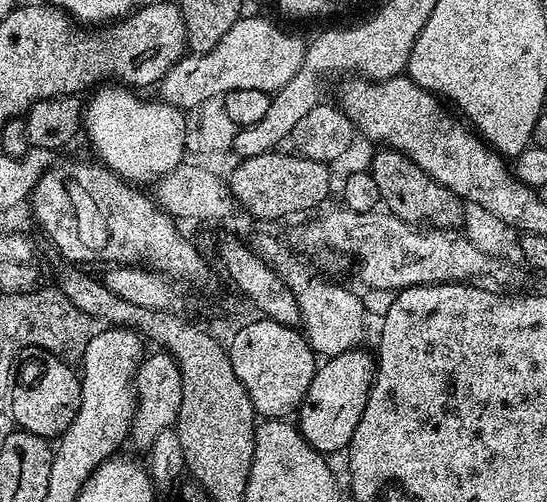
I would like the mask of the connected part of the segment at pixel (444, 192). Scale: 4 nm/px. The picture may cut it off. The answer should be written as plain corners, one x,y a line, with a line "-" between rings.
386,147
380,148
379,153
371,157
369,172
373,175
373,180
377,182
377,191
382,208
386,212
392,213
394,217
400,217
409,224
418,226
419,221
428,217
432,226
440,229
450,229
462,226
464,202
460,201
449,187
441,187
437,179
433,179
417,163
413,163
403,153
398,153
395,149

